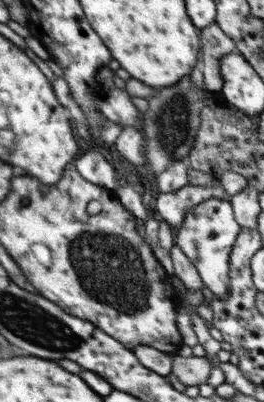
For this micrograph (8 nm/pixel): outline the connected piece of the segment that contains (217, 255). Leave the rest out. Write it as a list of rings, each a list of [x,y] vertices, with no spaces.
[[[212,197],[189,208],[182,226],[175,232],[174,244],[193,262],[204,285],[221,300],[228,294],[230,254],[241,228],[234,218],[231,202]]]

